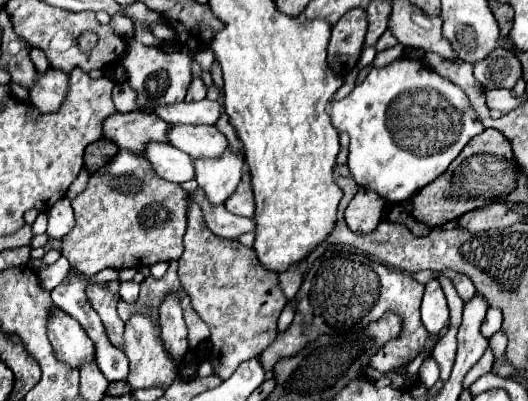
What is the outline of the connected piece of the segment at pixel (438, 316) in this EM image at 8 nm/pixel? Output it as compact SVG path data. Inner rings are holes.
M436 279L426 283L422 301L422 323L428 329L428 333L440 333L444 327L450 325L446 295Z

